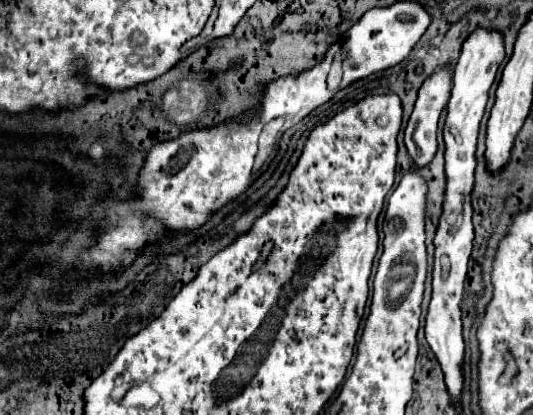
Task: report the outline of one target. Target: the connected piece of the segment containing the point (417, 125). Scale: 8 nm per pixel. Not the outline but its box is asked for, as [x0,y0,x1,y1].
[405,63,453,167]

